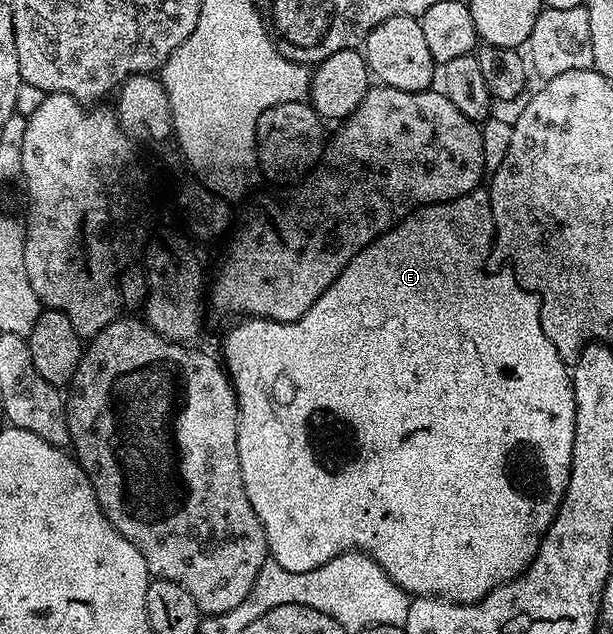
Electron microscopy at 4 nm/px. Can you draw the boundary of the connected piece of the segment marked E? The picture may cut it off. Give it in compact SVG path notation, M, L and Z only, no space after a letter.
M476 190L447 200L444 204L428 204L426 208L418 209L411 213L405 220L400 220L395 227L390 228L383 235L378 236L372 244L359 249L358 254L343 267L341 274L293 322L277 322L276 320L262 320L259 316L240 319L227 332L223 340L222 363L225 365L227 375L231 377L231 384L235 388L235 397L239 407L239 425L237 426L237 454L241 462L241 476L245 486L245 494L265 530L267 539L267 551L270 559L283 565L284 573L298 574L308 572L314 568L320 568L325 562L329 562L340 552L354 550L364 552L372 556L378 564L412 597L430 596L448 601L453 604L476 604L478 600L484 600L497 586L501 586L510 580L516 580L522 572L535 560L539 544L543 541L543 535L551 528L559 508L563 505L563 495L569 486L571 477L571 463L573 462L573 442L575 441L575 391L571 385L571 374L568 361L561 358L557 346L545 338L545 330L541 326L541 314L539 313L539 297L534 292L523 287L519 283L514 271L499 272L496 276L487 276L483 267L487 264L487 255L495 244L495 223L491 213L491 194L487 190Z

